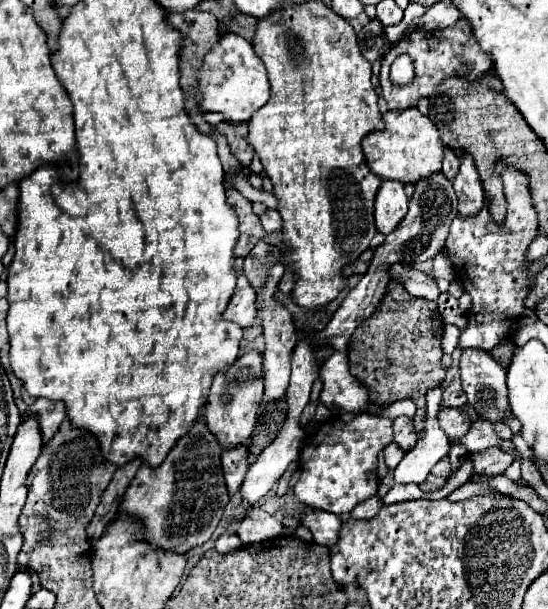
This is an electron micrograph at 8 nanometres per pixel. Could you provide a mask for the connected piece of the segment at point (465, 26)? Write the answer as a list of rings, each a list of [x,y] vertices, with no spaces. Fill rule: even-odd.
[[[460,17],[456,21],[456,25],[446,27],[446,29],[434,29],[434,31],[414,29],[412,33],[408,33],[406,37],[402,37],[396,45],[392,45],[390,51],[382,59],[380,87],[382,87],[382,95],[388,101],[388,109],[390,111],[404,111],[408,107],[416,107],[420,97],[434,95],[436,89],[438,89],[438,85],[444,79],[452,77],[452,75],[460,75],[460,77],[464,77],[468,81],[480,81],[484,75],[492,73],[492,69],[494,69],[494,63],[492,63],[490,55],[480,49],[478,41],[476,41],[476,37],[472,33],[470,23],[464,17]],[[402,53],[408,53],[412,57],[414,69],[416,69],[414,81],[408,87],[396,87],[390,81],[390,65]]]

